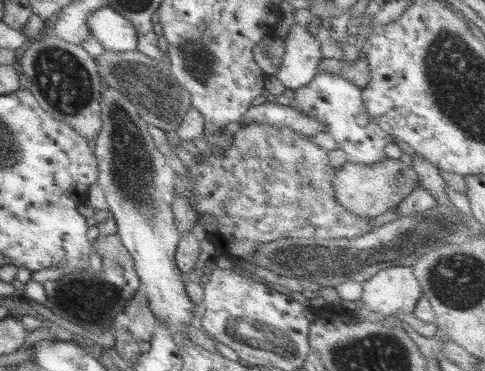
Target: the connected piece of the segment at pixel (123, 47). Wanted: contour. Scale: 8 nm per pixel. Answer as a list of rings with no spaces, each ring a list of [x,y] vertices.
[[[103,6],[86,20],[89,38],[94,37],[104,50],[129,52],[136,50],[137,31],[116,10]]]

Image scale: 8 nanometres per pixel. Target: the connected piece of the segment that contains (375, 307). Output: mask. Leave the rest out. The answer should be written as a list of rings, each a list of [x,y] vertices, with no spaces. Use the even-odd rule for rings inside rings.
[[[389,266],[373,274],[362,283],[360,303],[363,308],[371,312],[381,314],[383,317],[396,316],[398,314],[412,315],[417,300],[421,298],[421,287],[417,279],[413,277],[412,268],[409,266]]]

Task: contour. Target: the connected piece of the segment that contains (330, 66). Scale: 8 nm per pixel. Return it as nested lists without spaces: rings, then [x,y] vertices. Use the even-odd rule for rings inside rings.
[[[359,54],[353,61],[345,61],[344,59],[320,58],[317,65],[317,72],[326,72],[327,74],[337,75],[353,85],[362,89],[369,84],[368,64],[364,57]]]

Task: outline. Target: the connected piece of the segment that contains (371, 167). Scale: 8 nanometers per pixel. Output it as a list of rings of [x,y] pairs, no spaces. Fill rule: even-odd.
[[[387,158],[375,164],[349,164],[345,161],[332,176],[333,198],[343,210],[359,218],[375,218],[389,208],[396,208],[404,196],[407,196],[418,184],[418,176],[411,166],[401,163],[398,159]]]

